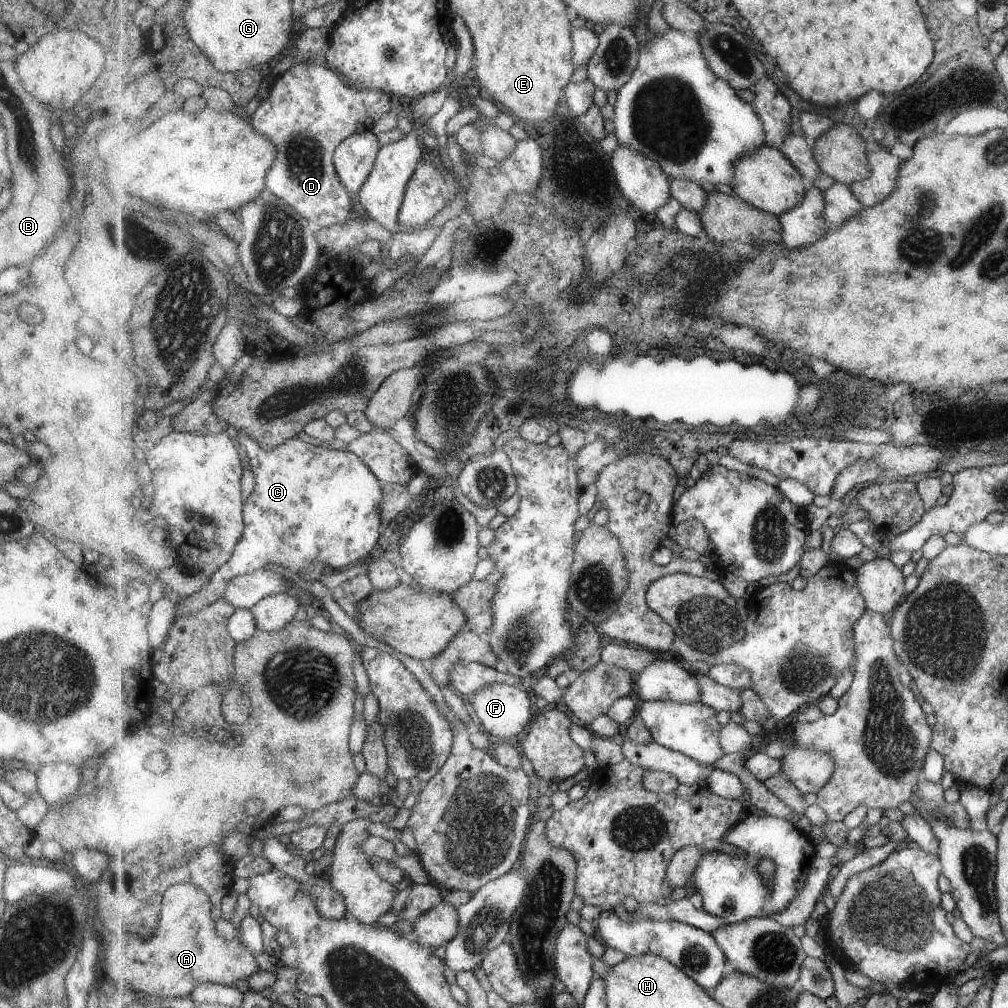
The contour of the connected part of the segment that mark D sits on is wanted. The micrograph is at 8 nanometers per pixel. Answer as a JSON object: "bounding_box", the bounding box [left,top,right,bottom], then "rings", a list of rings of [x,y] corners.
{"bounding_box":[251,62,394,228],"rings":[[[325,62],[320,65],[300,63],[290,67],[276,77],[269,92],[269,97],[261,101],[251,116],[253,126],[266,136],[272,138],[278,154],[270,169],[266,182],[268,190],[281,198],[288,206],[299,212],[315,228],[331,227],[345,223],[351,214],[351,196],[336,172],[334,155],[346,139],[352,135],[371,131],[375,122],[387,112],[394,111],[391,95],[376,89],[357,89],[343,82],[339,74],[329,70]]]}

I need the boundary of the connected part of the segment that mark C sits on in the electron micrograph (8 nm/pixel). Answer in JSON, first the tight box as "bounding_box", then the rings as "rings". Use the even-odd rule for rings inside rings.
{"bounding_box":[177,430,384,616],"rings":[[[239,430],[235,440],[249,459],[249,468],[254,479],[253,491],[243,504],[245,530],[229,562],[219,568],[219,572],[211,578],[203,590],[183,598],[178,606],[177,616],[201,611],[221,600],[222,594],[238,575],[253,574],[269,562],[286,567],[292,573],[305,570],[308,565],[313,567],[314,560],[325,565],[324,573],[343,571],[360,562],[368,561],[371,558],[371,550],[374,552],[379,538],[382,537],[384,526],[380,505],[384,498],[383,486],[357,454],[346,449],[313,446],[299,438],[287,440],[282,446],[277,446],[273,450],[263,449],[255,440]]]}

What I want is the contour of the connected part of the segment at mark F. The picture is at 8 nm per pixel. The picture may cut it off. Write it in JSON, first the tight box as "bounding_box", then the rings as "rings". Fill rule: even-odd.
{"bounding_box":[466,683,534,739],"rings":[[[502,683],[489,684],[478,691],[473,698],[466,699],[466,705],[476,719],[476,723],[490,739],[515,738],[523,728],[527,729],[533,721],[534,700],[527,692]]]}

